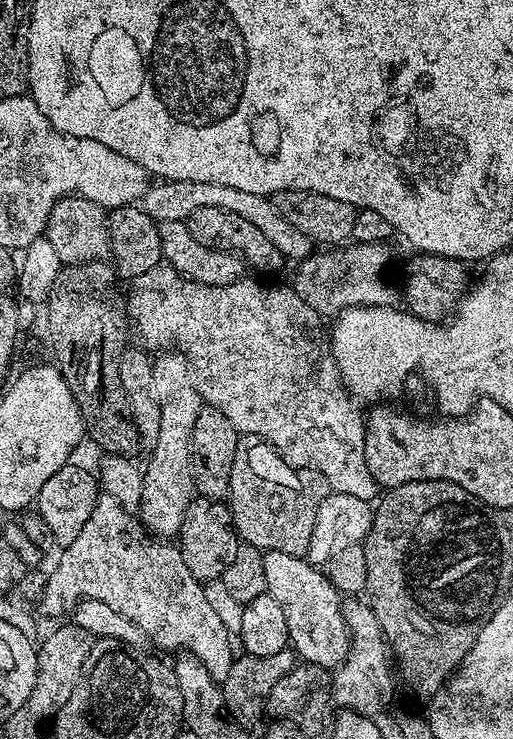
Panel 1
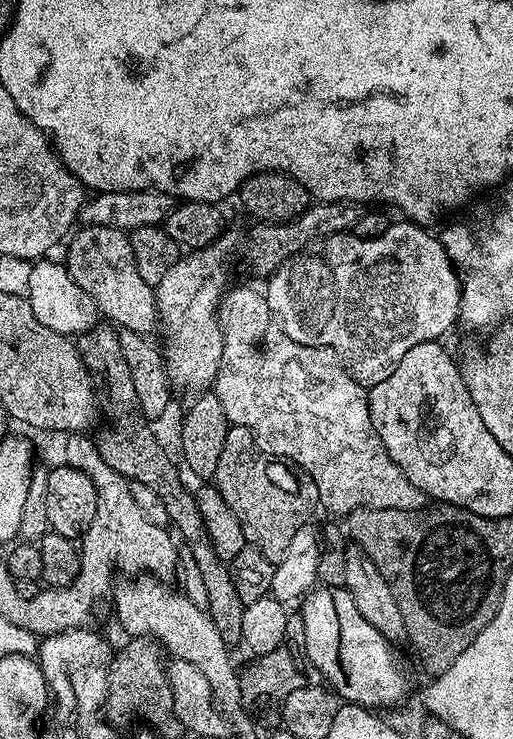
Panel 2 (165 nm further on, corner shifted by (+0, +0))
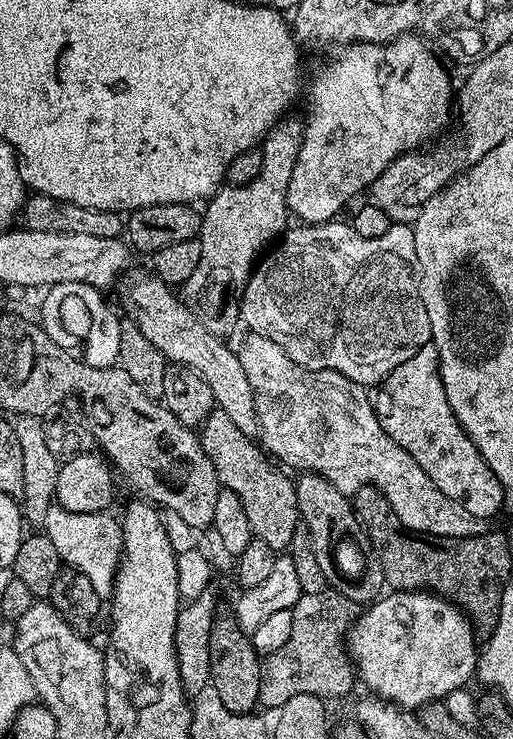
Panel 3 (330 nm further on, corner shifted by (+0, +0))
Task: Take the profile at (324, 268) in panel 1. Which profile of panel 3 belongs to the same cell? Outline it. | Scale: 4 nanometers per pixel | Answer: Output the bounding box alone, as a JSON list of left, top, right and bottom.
[240,219,432,386]

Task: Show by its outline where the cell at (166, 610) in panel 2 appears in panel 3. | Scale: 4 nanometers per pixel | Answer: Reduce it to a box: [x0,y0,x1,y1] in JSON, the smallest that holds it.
[42,506,124,598]

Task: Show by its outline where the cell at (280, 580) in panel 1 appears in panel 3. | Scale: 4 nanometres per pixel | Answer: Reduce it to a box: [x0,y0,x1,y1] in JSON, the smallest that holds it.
[346,590,478,710]

